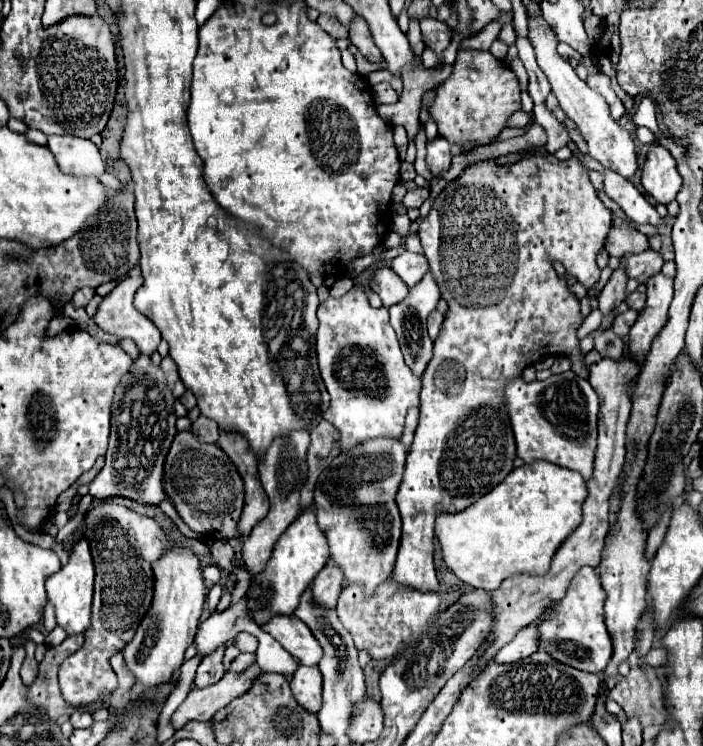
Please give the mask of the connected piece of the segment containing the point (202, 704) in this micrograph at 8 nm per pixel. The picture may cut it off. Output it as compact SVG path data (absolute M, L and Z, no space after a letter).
M253 663L241 675L227 671L225 677L215 685L205 689L193 689L173 713L173 727L181 729L189 721L209 721L213 713L217 713L217 709L223 709L225 705L229 705L229 701L241 697L241 693L247 693L249 685L253 685L253 677L259 677L261 673L263 671L259 669L259 665Z

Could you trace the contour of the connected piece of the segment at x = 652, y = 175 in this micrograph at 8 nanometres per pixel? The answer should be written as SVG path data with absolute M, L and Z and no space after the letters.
M659 143L651 145L647 153L647 161L643 165L641 183L645 191L663 205L667 205L677 197L683 181L677 171L677 161L671 157L669 149L665 149Z

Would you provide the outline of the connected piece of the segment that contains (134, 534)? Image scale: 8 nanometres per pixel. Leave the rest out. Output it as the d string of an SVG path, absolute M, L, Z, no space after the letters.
M99 503L83 525L83 537L91 545L95 561L95 595L91 609L91 625L85 631L85 643L59 669L59 685L67 703L85 707L101 701L117 687L117 677L109 665L109 657L133 639L141 617L151 607L153 571L151 563L169 549L167 535L161 525L149 517L137 515L115 503Z

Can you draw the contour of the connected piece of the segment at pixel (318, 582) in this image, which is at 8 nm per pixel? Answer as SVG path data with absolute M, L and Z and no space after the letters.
M327 561L327 565L319 571L319 575L313 581L313 597L319 605L335 609L339 593L341 593L341 569L337 569L333 561Z

